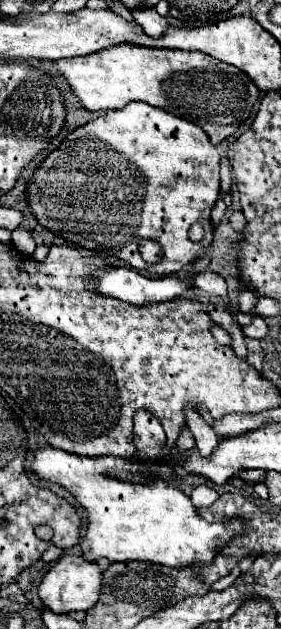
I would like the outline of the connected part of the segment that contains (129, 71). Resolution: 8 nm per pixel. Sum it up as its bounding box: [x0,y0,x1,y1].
[55,46,261,144]

